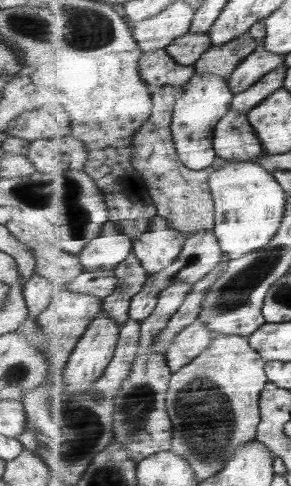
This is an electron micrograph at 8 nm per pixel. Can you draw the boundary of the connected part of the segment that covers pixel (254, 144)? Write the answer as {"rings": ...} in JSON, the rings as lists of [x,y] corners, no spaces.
{"rings":[[[232,109],[222,119],[214,137],[220,157],[232,161],[256,162],[268,154],[248,117],[245,112]]]}

